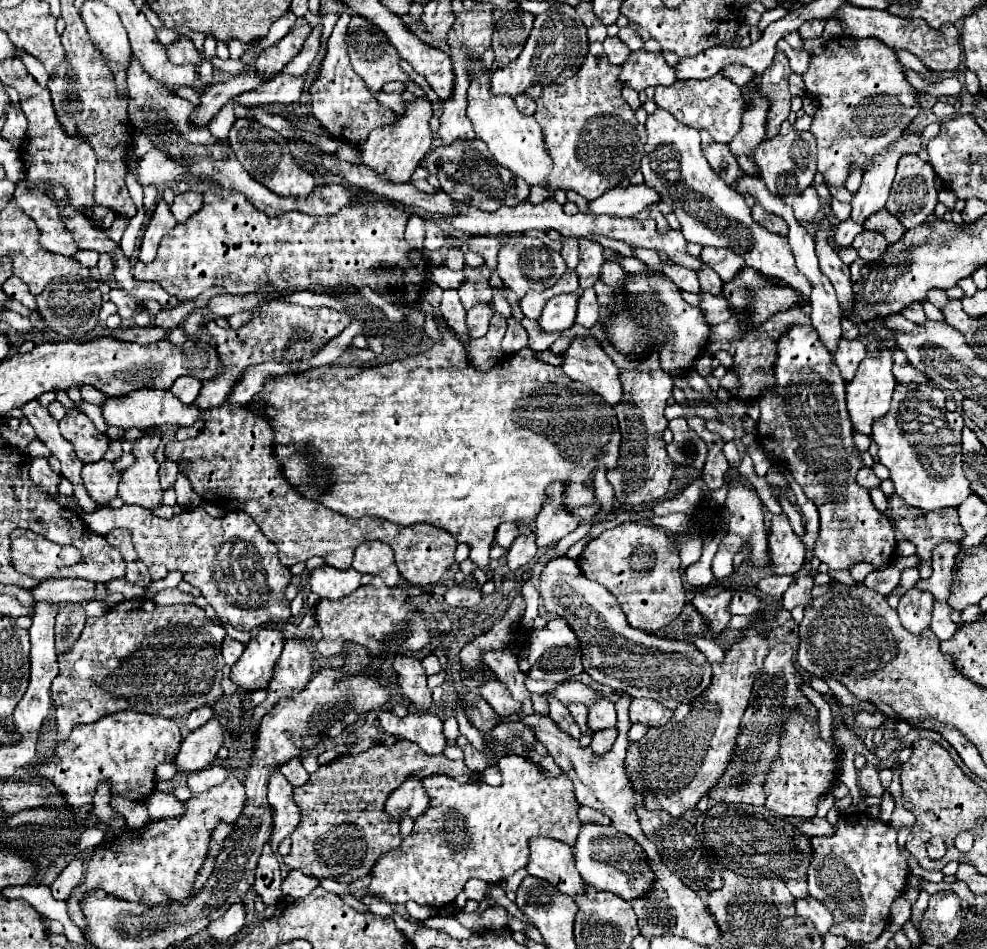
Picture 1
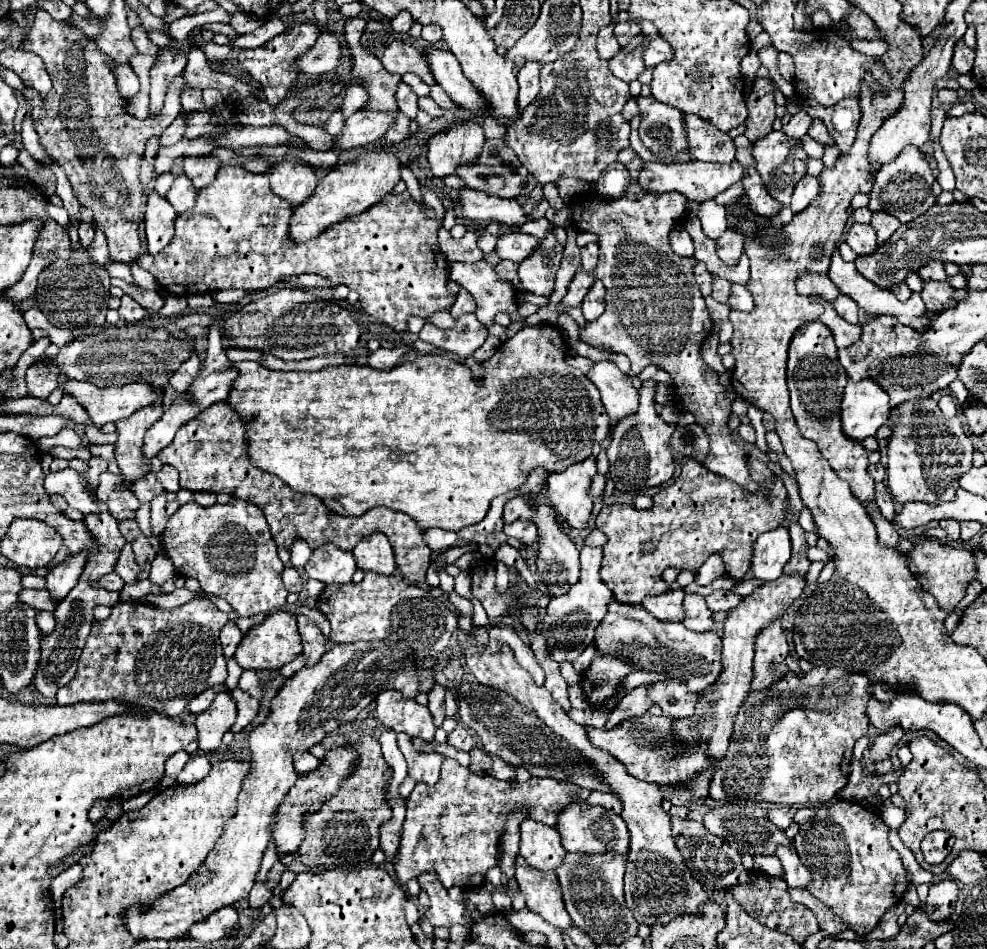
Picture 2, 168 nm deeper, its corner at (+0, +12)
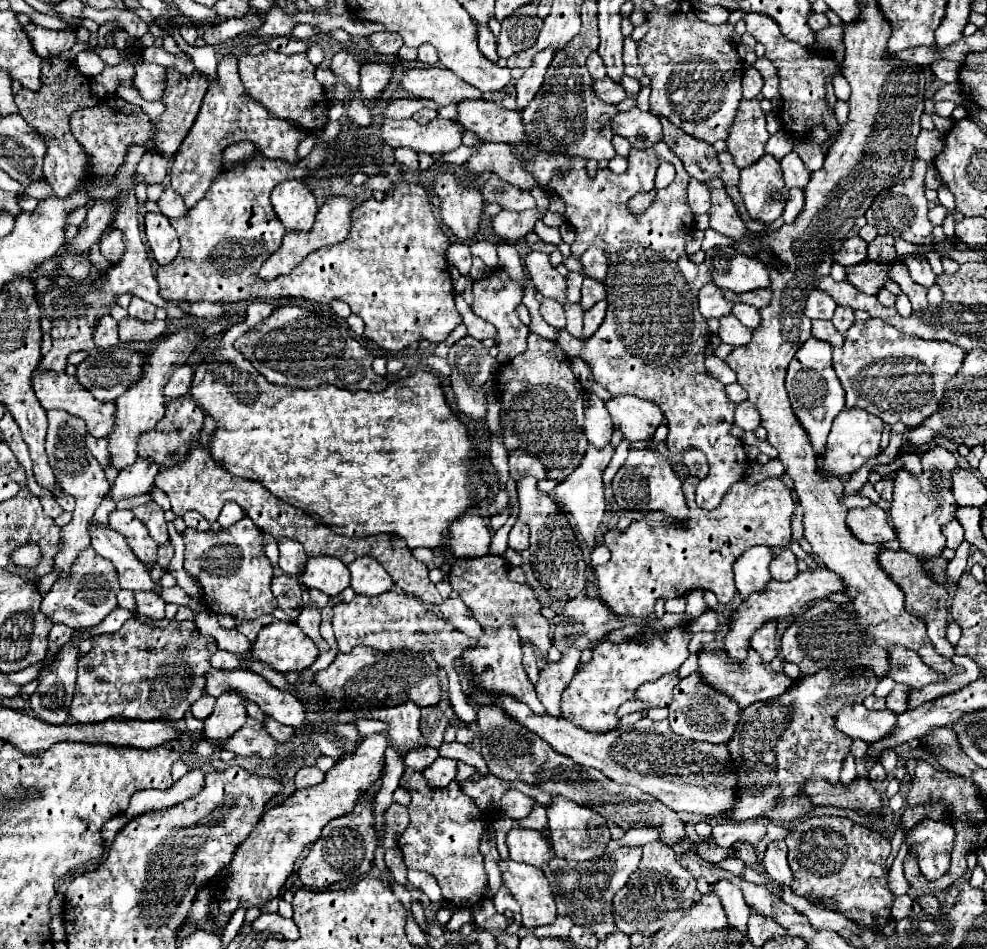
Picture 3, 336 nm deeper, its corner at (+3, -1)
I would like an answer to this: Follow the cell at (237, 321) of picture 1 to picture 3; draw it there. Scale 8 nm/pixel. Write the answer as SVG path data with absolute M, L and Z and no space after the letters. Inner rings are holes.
M136 459L134 465L130 465L118 473L118 477L114 479L106 497L110 497L112 501L118 503L122 499L132 499L132 497L144 495L154 485L156 473L158 473L158 467L152 461Z

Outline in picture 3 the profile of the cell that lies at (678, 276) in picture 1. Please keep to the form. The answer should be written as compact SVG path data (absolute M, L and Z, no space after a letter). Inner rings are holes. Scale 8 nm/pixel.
M708 283L708 285L704 285L700 289L698 301L700 301L700 313L706 319L710 319L710 317L720 319L720 317L732 313L732 307L734 307L734 303L726 301L724 295L722 295L722 291L718 291L718 287L712 285L712 283Z

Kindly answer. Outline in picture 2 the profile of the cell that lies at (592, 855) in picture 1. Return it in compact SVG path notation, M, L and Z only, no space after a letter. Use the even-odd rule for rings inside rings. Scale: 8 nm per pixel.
M573 802L569 804L563 814L559 814L557 830L563 838L563 848L567 852L579 852L579 854L629 854L629 830L621 816L605 812L601 806L591 806L587 802Z

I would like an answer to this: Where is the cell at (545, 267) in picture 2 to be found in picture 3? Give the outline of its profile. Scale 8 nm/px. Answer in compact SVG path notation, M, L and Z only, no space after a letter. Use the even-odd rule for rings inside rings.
M544 299L540 305L540 315L544 317L544 321L548 325L552 325L554 329L562 331L566 327L566 317L564 317L564 307L560 307L558 301L552 299Z

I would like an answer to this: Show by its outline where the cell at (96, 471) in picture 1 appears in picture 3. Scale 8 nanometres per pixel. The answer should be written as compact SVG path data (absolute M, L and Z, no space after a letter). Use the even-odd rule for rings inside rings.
M112 511L110 513L110 521L108 521L108 527L122 533L128 541L128 545L132 547L134 555L144 561L144 563L150 563L150 565L156 565L156 551L158 551L158 545L152 541L146 525L136 519L136 515L132 511Z

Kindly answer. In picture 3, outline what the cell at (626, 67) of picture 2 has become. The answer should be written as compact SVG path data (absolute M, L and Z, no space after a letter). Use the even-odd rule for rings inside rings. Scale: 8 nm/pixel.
M604 77L604 79L600 79L600 81L592 81L592 87L594 87L596 95L598 95L604 103L616 105L616 103L620 103L620 101L626 97L624 87L622 87L620 83L612 83L612 79L608 79L608 77Z

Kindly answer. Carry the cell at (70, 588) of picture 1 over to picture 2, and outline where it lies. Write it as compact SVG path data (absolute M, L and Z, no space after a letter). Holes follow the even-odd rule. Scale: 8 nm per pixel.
M111 572L111 574L101 576L97 582L93 582L93 586L101 586L101 588L111 590L111 592L121 592L121 588L125 586L125 582L119 578L119 574Z

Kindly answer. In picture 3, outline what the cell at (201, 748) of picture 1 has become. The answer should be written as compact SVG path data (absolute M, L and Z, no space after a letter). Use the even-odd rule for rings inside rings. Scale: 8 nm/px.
M228 691L228 695L220 695L216 699L212 715L204 721L204 733L212 745L226 743L228 737L232 737L242 725L246 715L246 703L244 695L236 695L234 691Z

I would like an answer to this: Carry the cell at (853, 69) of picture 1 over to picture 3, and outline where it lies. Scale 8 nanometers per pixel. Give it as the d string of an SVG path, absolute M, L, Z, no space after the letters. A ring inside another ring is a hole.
M748 13L744 17L748 33L752 33L758 43L762 43L766 47L766 57L774 63L778 77L780 77L780 99L782 99L782 107L780 107L780 119L784 123L784 127L792 133L792 131L804 131L808 133L810 129L824 125L831 137L839 128L835 114L826 101L826 87L824 83L832 79L834 73L834 61L830 57L818 57L814 55L808 47L800 47L792 41L788 41L778 25L766 17L766 15L758 15L758 13Z

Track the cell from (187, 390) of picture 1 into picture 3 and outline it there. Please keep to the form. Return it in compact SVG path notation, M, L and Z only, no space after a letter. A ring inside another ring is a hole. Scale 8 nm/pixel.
M180 365L164 385L164 395L168 399L184 397L190 393L190 385L192 385L192 369L190 365Z

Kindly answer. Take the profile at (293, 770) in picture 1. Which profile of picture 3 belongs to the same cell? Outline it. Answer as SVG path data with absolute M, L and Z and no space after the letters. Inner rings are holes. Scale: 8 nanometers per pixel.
M302 767L296 773L296 787L304 789L304 787L312 787L316 783L324 781L324 773L318 767Z

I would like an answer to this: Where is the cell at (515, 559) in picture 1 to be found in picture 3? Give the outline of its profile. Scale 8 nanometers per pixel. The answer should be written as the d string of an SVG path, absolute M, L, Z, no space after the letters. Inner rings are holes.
M516 521L516 525L510 531L510 541L508 547L514 551L524 551L528 549L528 525Z

